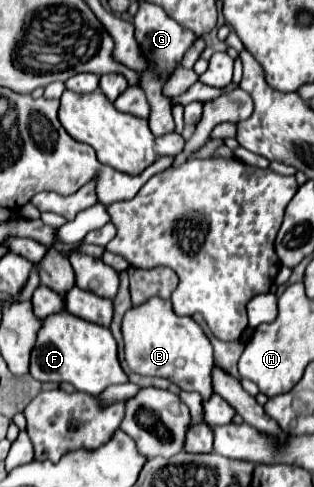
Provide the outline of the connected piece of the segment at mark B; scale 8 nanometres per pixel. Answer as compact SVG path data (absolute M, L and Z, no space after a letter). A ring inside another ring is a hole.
M151 297L147 303L131 307L121 323L125 361L131 371L147 377L161 377L175 383L181 391L197 391L203 399L213 395L211 369L213 347L203 329L191 317L175 315L171 301Z

